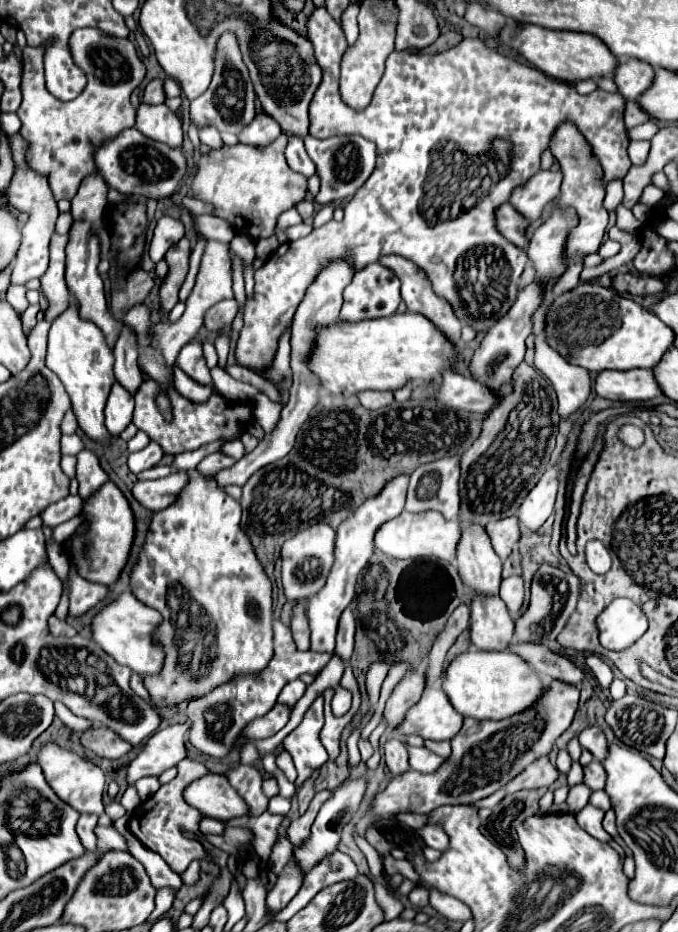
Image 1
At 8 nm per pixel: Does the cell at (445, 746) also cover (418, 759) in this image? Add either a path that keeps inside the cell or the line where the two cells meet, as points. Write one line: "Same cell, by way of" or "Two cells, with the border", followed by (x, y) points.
Two cells, with the border (425, 746), (427, 747), (427, 749), (429, 749), (429, 751), (432, 751), (433, 753), (436, 753), (437, 755), (444, 757), (446, 760)

